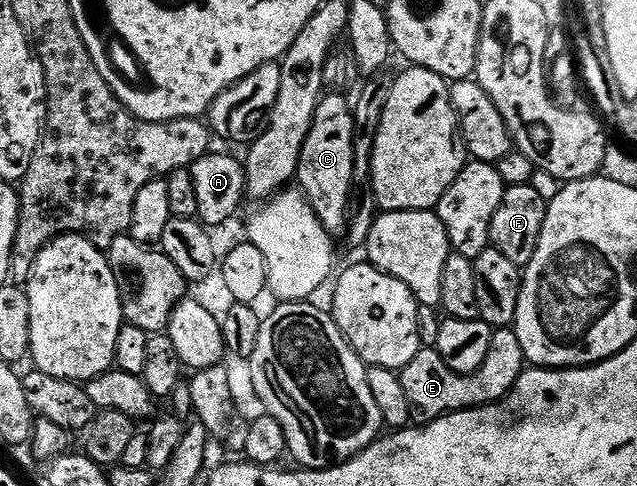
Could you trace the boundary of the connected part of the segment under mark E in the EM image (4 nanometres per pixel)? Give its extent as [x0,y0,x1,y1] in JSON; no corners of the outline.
[401,327,524,423]

